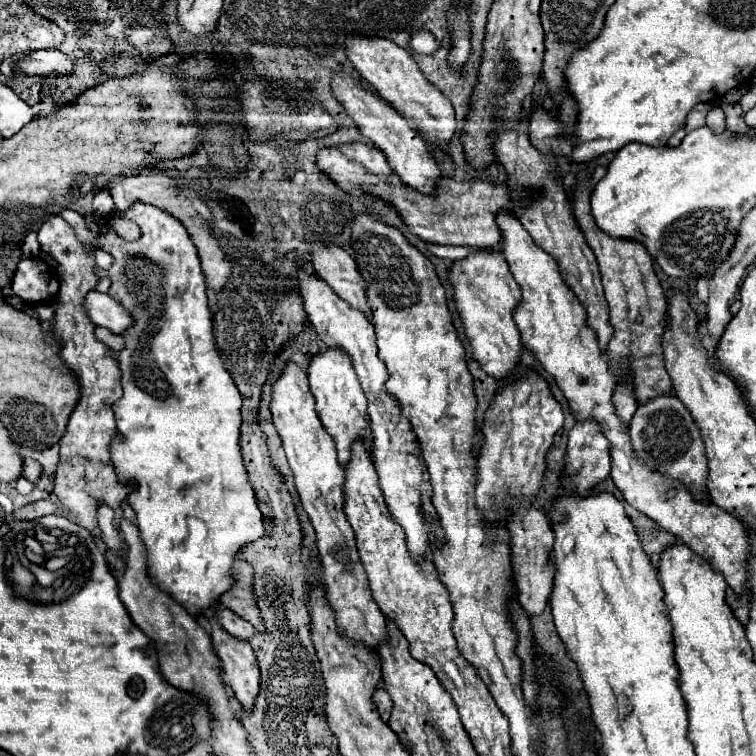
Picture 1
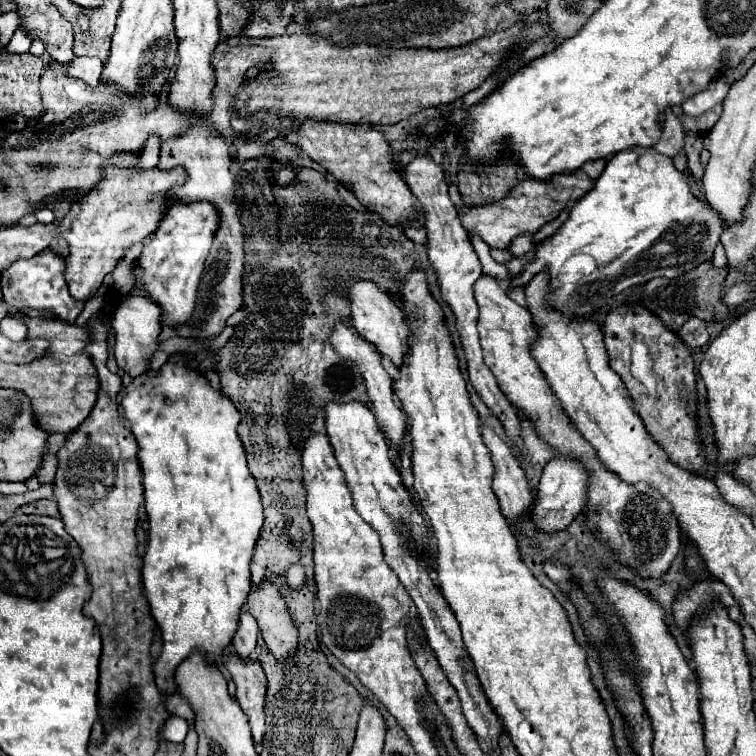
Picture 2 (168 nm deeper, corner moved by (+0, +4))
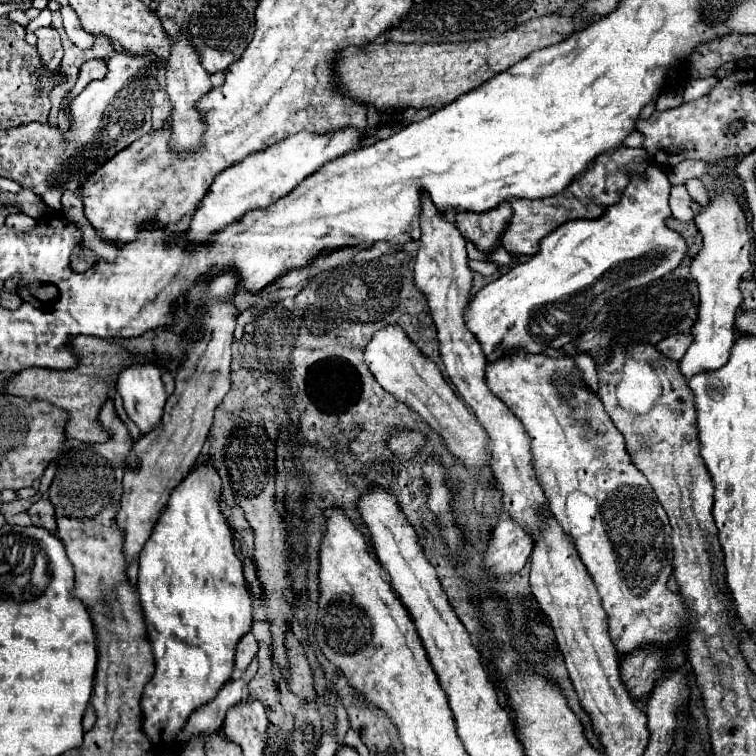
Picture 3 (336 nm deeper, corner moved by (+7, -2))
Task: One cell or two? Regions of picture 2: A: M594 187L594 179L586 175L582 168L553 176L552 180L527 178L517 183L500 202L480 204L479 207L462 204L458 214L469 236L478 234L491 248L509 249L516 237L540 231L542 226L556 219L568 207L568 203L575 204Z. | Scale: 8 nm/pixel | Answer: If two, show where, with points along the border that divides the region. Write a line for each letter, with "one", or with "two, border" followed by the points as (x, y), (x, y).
A: one

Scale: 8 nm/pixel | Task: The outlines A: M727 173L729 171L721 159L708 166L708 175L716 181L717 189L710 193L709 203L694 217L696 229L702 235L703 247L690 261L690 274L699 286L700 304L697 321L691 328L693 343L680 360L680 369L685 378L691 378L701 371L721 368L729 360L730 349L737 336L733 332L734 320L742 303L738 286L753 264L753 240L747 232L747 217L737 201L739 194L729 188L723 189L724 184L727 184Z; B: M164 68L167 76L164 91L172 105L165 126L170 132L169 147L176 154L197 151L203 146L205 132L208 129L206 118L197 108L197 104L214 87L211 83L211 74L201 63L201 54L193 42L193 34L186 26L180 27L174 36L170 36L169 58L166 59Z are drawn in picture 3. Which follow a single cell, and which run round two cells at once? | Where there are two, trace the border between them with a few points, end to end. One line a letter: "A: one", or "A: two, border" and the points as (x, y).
A: one
B: one

